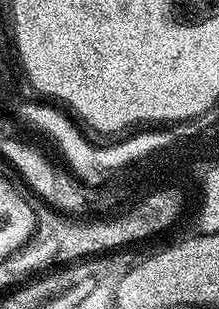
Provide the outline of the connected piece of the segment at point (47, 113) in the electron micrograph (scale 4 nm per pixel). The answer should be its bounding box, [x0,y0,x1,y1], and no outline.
[17,102,174,182]

